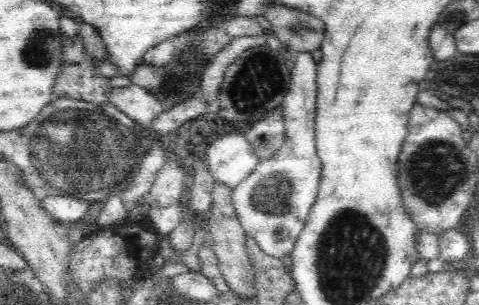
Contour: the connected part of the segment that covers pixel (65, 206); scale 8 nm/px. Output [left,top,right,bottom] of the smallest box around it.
[41,195,91,225]

